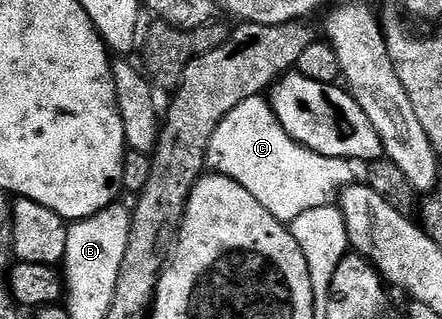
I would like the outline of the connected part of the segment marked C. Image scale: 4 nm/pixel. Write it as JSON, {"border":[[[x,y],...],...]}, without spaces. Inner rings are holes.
{"border":[[[260,95],[239,102],[239,106],[219,122],[211,138],[207,164],[216,175],[239,182],[239,186],[243,186],[276,220],[291,222],[299,218],[299,214],[326,207],[321,201],[323,156],[292,140],[277,121],[273,105]]]}

